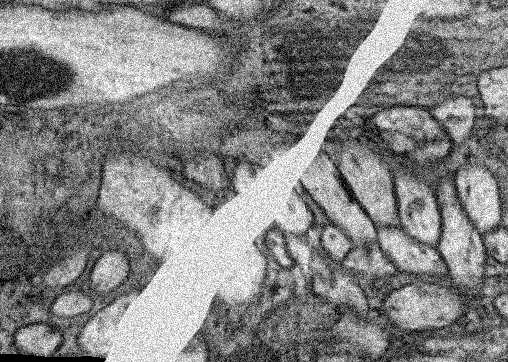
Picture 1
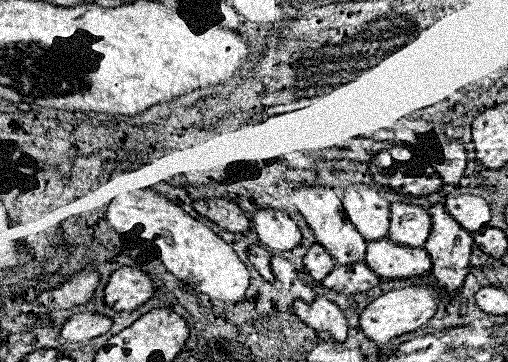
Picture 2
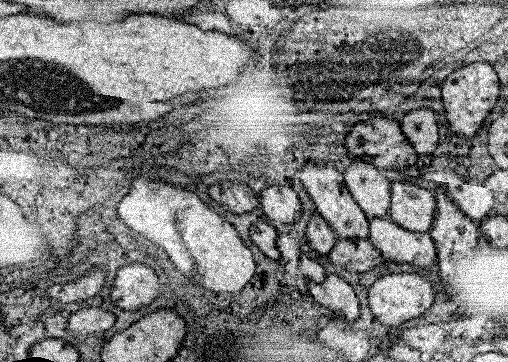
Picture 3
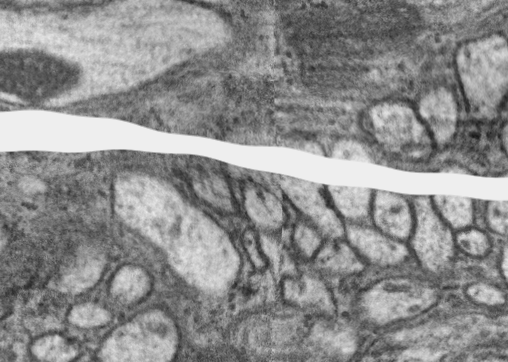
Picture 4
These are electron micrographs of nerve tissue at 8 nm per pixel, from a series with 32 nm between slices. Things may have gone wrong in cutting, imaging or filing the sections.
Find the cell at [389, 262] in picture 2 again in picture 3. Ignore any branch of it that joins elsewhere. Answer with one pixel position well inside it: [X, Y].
[393, 242]

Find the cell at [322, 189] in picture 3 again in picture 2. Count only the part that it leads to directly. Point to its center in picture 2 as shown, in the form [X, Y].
[325, 212]

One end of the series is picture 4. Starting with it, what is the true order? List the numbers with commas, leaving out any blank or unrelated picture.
4, 1, 2, 3

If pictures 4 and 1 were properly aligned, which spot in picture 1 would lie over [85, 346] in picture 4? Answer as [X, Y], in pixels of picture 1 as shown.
[69, 332]

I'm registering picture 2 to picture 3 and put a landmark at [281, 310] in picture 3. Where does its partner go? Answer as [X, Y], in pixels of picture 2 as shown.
[272, 328]

